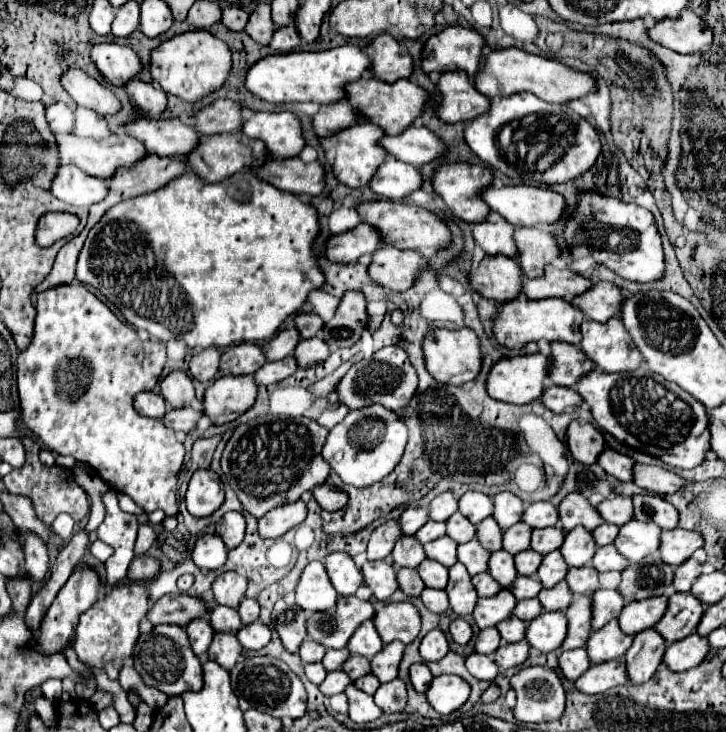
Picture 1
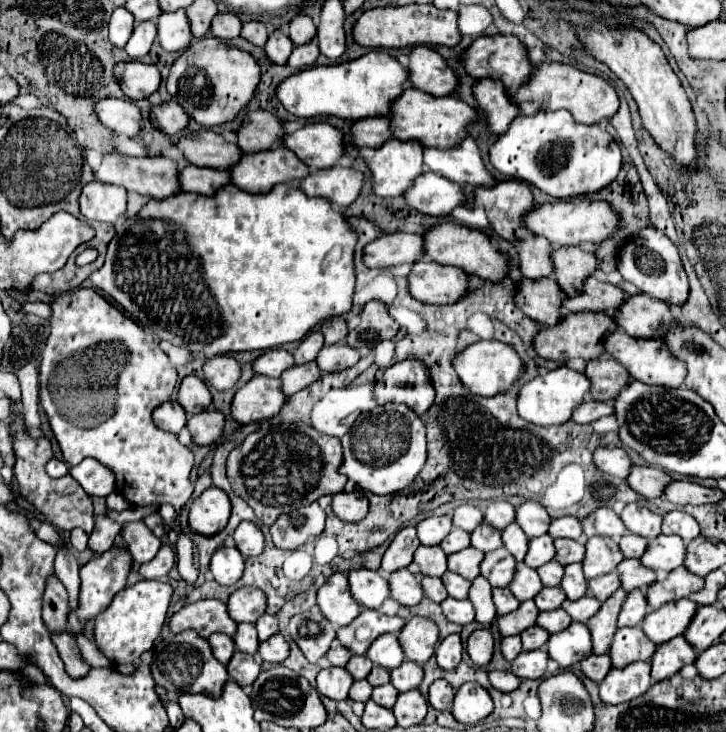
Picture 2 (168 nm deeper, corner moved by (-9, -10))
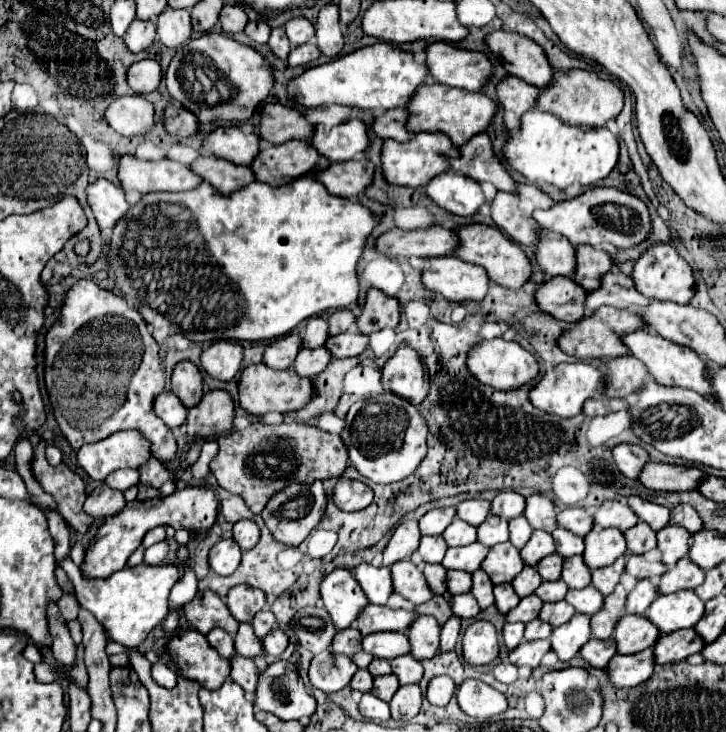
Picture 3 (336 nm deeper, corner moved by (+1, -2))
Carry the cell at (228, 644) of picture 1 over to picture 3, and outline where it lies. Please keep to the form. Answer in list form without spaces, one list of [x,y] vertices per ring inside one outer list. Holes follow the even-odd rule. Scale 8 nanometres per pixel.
[[[234,655],[230,659],[232,671],[230,671],[230,679],[234,683],[238,683],[244,691],[252,693],[256,689],[256,679],[258,679],[258,669],[254,665],[254,661],[250,657],[242,657],[242,655]]]

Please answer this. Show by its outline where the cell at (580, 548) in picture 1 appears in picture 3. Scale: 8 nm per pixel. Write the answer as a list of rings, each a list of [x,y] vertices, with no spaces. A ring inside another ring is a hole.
[[[592,529],[584,537],[584,563],[590,569],[612,565],[620,555],[626,553],[626,541],[620,529]]]

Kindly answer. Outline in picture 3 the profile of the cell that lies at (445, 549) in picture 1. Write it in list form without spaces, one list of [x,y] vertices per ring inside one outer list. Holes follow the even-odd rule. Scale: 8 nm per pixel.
[[[470,543],[464,547],[452,547],[446,551],[442,565],[446,569],[462,569],[462,571],[476,571],[480,569],[480,563],[484,559],[484,555],[488,553],[488,547],[484,547],[482,543]]]

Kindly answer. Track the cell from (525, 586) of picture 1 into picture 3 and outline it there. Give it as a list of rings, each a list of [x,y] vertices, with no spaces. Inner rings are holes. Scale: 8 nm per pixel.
[[[558,579],[558,581],[542,581],[542,585],[534,593],[542,601],[560,601],[560,599],[564,599],[566,591],[568,591],[566,583],[562,579]]]

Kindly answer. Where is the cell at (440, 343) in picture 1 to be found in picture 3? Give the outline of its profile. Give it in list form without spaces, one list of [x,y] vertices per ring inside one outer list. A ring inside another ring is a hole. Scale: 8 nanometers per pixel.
[[[502,337],[482,341],[478,347],[472,347],[466,357],[466,367],[468,367],[468,373],[472,377],[476,377],[480,383],[490,385],[500,391],[522,387],[522,385],[530,383],[538,373],[538,363],[536,363],[534,355],[530,351],[522,349],[516,341],[506,341]]]

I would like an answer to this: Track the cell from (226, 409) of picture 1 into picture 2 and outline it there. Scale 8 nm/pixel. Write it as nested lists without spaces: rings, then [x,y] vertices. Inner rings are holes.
[[[254,375],[234,395],[232,417],[242,425],[276,417],[282,405],[286,403],[286,395],[282,393],[280,383],[282,383],[280,379]]]

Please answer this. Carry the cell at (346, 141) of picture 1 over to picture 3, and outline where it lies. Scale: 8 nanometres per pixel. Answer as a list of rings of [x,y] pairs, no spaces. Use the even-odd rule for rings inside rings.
[[[416,133],[410,141],[398,143],[394,139],[386,139],[382,145],[380,161],[382,161],[382,175],[392,185],[404,185],[404,187],[420,187],[422,183],[428,183],[432,175],[442,173],[448,169],[448,157],[456,157],[458,151],[450,143],[450,139],[444,133]]]

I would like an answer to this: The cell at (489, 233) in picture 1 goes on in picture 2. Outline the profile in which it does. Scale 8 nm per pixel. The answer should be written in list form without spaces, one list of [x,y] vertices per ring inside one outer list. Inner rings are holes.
[[[526,227],[518,229],[518,241],[514,243],[520,255],[520,269],[528,279],[542,279],[552,275],[550,255],[554,245],[548,239],[530,233]]]

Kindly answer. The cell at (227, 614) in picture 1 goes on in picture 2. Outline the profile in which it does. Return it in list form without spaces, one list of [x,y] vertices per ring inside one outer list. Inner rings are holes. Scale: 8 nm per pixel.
[[[240,623],[240,625],[238,625],[238,631],[236,631],[236,635],[234,635],[234,643],[236,643],[236,647],[238,647],[240,651],[244,651],[244,653],[248,653],[248,655],[254,655],[254,653],[258,651],[258,645],[260,645],[258,635],[256,635],[256,631],[254,631],[254,625],[250,625],[250,623]]]

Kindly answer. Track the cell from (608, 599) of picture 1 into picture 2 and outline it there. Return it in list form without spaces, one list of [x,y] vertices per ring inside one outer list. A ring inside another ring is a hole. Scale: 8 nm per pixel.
[[[632,591],[628,593],[620,617],[618,617],[618,627],[636,627],[640,625],[642,617],[646,617],[648,607],[646,607],[646,593],[644,591]]]

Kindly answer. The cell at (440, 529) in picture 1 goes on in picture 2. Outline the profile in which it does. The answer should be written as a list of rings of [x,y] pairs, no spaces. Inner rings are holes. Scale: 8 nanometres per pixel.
[[[452,529],[450,535],[440,543],[440,547],[450,555],[456,551],[462,551],[466,547],[470,547],[470,533],[462,531],[462,529]]]

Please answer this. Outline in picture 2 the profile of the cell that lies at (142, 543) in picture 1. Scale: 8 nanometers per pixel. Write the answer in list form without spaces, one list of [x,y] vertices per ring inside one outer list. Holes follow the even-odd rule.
[[[162,545],[158,555],[150,561],[150,563],[144,563],[140,567],[140,575],[142,579],[162,579],[170,573],[170,569],[174,567],[174,561],[176,561],[176,553],[170,545]]]

